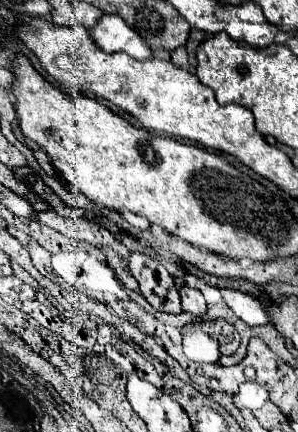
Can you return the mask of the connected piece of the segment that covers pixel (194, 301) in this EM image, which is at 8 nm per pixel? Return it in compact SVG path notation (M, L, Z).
M182 286L180 288L180 300L182 300L182 310L190 312L194 316L204 316L206 314L206 300L200 290Z

